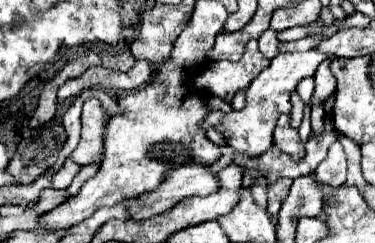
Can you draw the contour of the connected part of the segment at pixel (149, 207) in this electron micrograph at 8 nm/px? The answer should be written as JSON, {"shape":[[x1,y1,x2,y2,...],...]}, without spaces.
{"shape":[[183,164,165,172,157,190,145,192,137,198,127,198,121,204,129,208,135,220,145,220,173,208,177,202,189,196,209,196,217,192,217,178,205,166]]}

